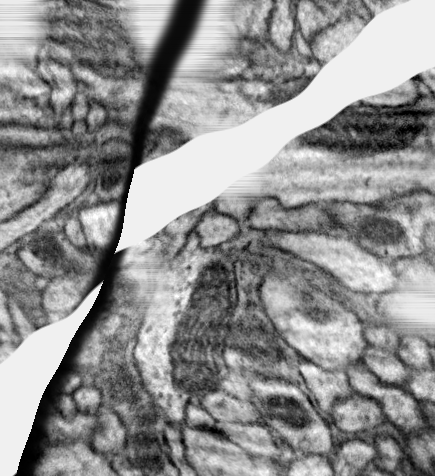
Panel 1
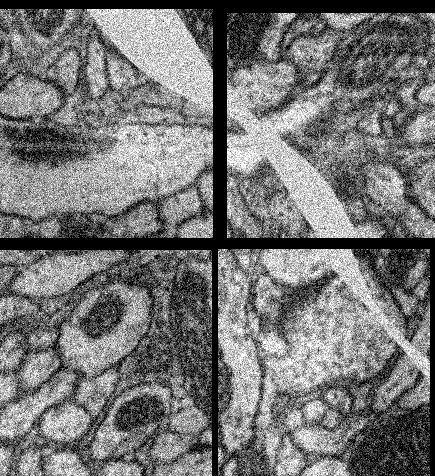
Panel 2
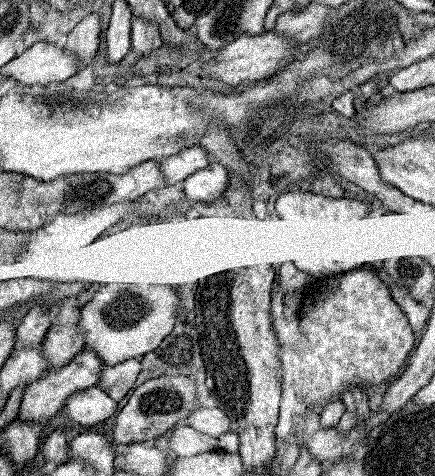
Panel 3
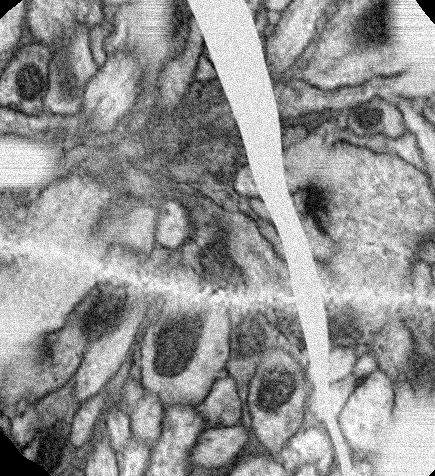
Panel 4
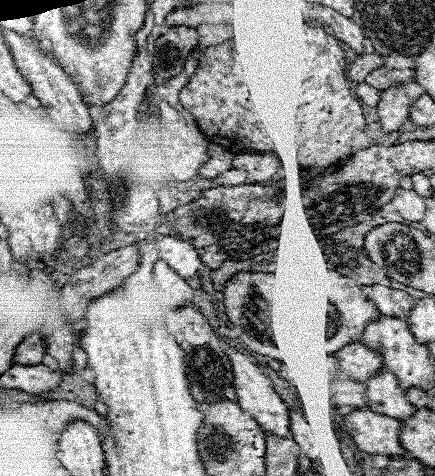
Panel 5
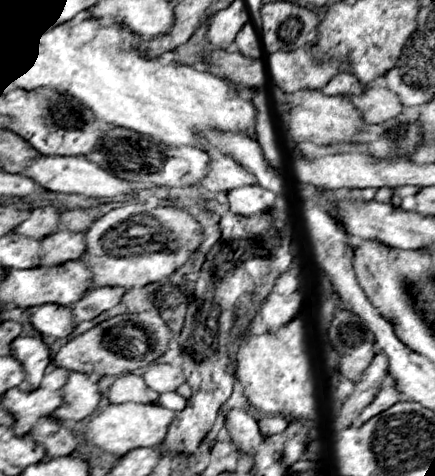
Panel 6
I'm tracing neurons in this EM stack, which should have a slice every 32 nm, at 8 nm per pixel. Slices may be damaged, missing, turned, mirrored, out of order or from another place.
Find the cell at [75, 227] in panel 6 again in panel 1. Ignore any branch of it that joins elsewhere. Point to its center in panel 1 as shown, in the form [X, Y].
[383, 338]

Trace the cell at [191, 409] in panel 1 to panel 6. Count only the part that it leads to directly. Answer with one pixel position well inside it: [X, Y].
[169, 400]

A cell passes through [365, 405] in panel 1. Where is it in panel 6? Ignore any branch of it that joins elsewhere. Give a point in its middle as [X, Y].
[56, 320]

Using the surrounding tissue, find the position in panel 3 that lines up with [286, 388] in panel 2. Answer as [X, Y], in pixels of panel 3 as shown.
[306, 390]

